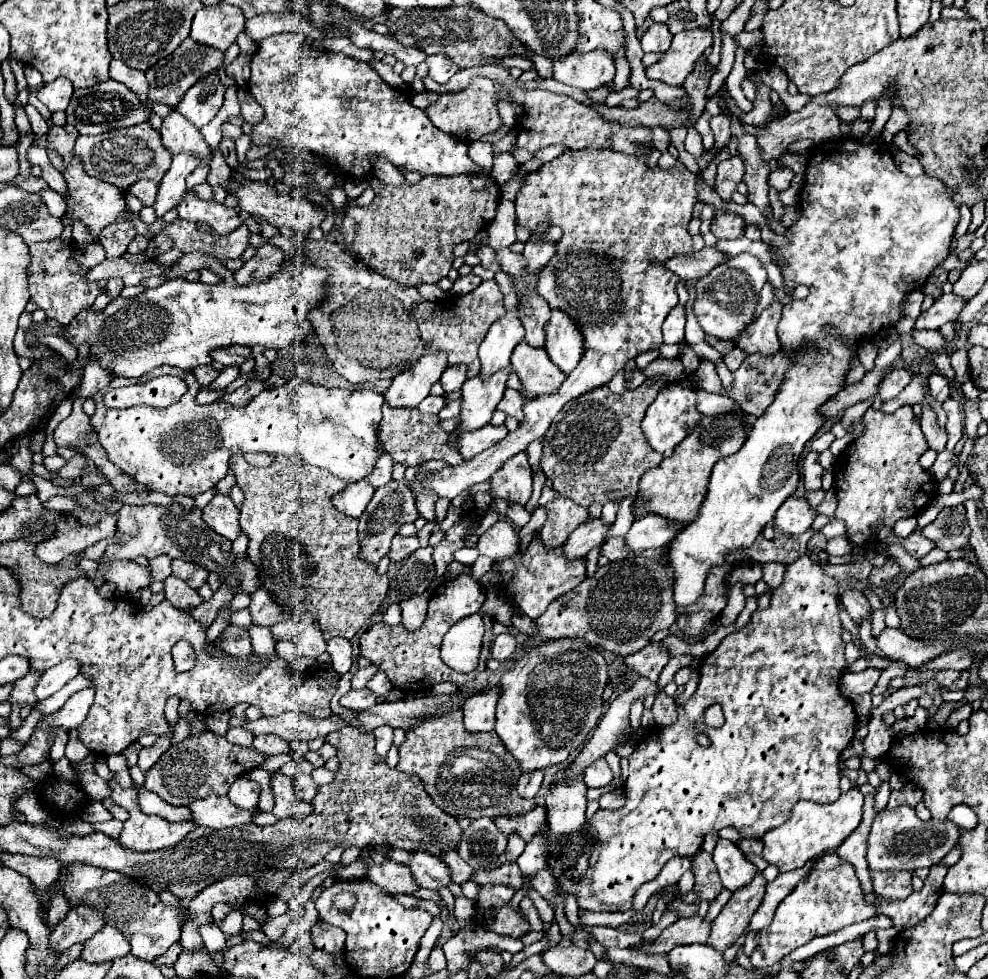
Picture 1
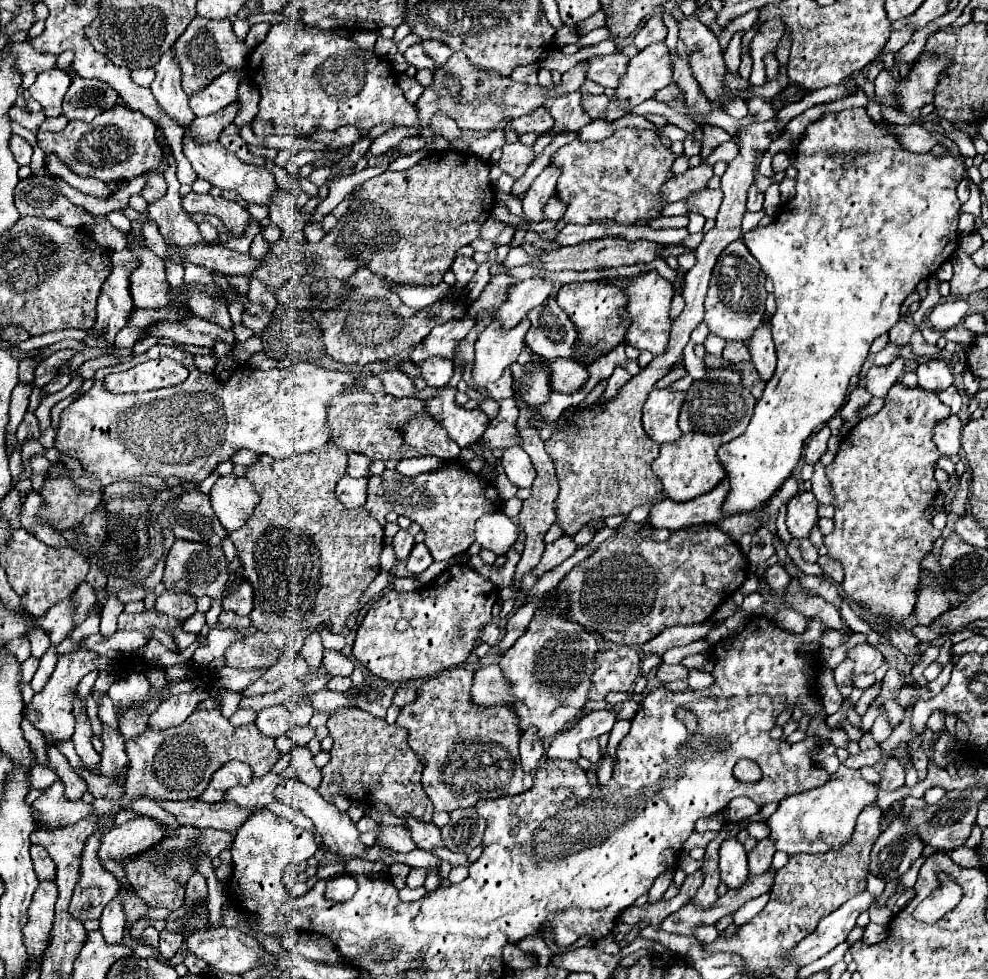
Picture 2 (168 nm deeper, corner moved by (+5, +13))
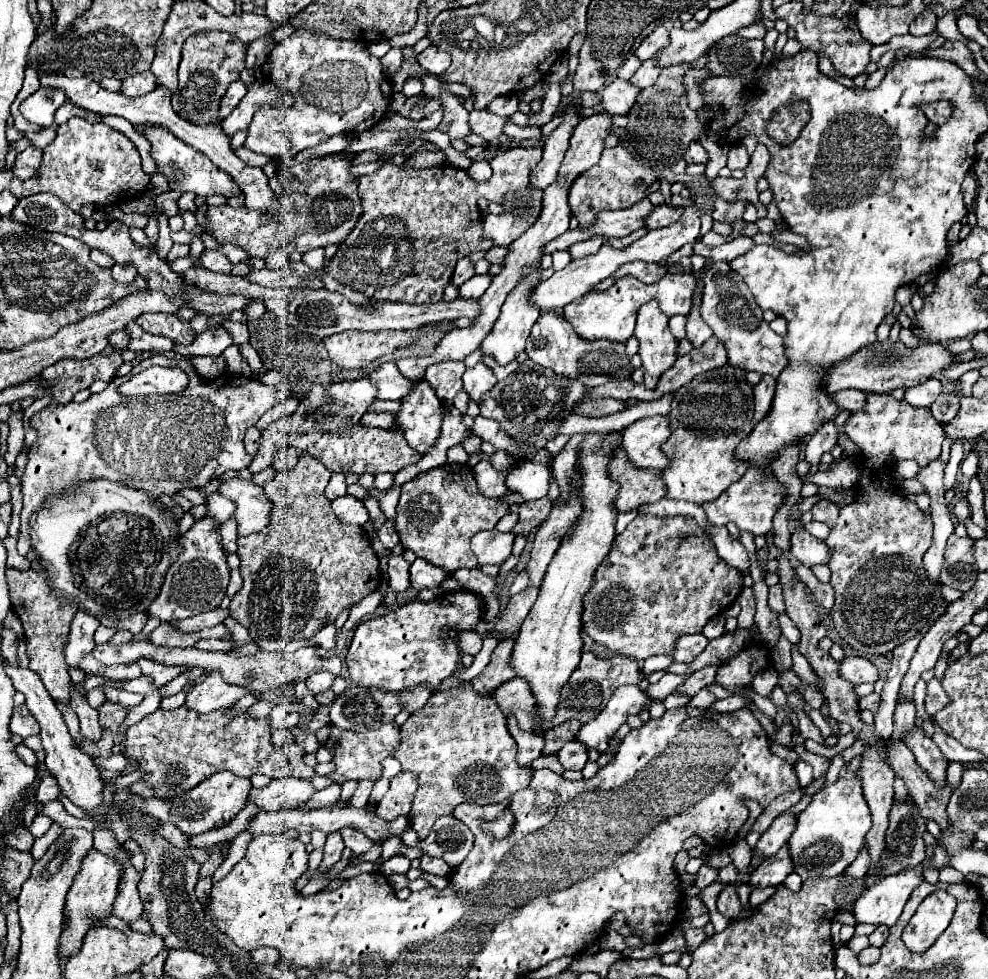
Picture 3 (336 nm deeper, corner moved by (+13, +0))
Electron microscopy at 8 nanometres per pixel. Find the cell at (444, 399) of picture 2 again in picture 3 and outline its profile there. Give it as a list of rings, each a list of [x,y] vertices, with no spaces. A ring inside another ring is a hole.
[[[427,380],[413,384],[413,390],[401,400],[401,410],[395,414],[393,430],[403,430],[407,444],[425,454],[439,438],[446,409]]]

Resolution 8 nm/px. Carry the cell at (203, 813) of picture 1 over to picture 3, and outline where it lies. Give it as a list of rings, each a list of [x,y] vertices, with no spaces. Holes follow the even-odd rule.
[[[287,776],[283,780],[273,780],[267,788],[251,790],[251,800],[255,800],[265,812],[279,812],[279,810],[293,810],[301,808],[309,802],[315,794],[315,786],[309,780]]]

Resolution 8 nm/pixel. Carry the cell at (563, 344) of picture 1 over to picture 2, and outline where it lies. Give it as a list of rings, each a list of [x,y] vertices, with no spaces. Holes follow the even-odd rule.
[[[569,283],[569,285],[563,285],[559,289],[557,303],[571,317],[571,321],[577,329],[579,339],[575,341],[573,349],[575,349],[575,353],[581,353],[581,359],[585,355],[587,357],[599,357],[599,355],[609,353],[611,349],[615,349],[619,343],[623,343],[623,329],[627,329],[623,309],[627,307],[627,295],[617,285],[611,285],[611,283]]]

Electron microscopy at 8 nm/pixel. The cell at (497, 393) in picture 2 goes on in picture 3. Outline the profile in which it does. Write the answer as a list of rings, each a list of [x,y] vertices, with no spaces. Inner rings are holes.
[[[479,362],[479,364],[473,366],[473,368],[467,368],[465,374],[463,374],[463,390],[465,390],[465,392],[471,396],[471,400],[475,400],[475,402],[479,402],[481,396],[483,396],[487,390],[491,390],[491,386],[495,386],[495,382],[497,382],[495,374],[493,374],[483,362]]]

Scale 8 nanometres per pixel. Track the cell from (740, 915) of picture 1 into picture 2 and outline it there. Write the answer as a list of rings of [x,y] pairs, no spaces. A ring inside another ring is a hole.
[[[763,839],[757,843],[757,847],[749,853],[749,877],[763,875],[771,867],[775,847],[771,845],[771,839]]]

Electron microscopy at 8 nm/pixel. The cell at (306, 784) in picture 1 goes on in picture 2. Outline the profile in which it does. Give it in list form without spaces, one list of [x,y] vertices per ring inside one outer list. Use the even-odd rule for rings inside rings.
[[[293,747],[291,755],[293,755],[293,761],[283,771],[283,775],[291,775],[291,777],[303,781],[305,785],[317,789],[321,783],[321,771],[315,767],[313,755],[309,753],[309,749],[307,747]]]

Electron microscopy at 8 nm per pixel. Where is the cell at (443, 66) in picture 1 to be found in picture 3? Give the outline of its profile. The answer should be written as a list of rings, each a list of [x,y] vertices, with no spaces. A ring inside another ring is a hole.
[[[435,46],[425,48],[425,50],[417,56],[417,60],[419,60],[419,64],[421,64],[425,70],[429,70],[431,74],[437,74],[437,76],[445,74],[447,68],[449,68],[449,64],[451,64],[451,56],[449,56],[447,52],[443,52],[443,50],[435,48]]]

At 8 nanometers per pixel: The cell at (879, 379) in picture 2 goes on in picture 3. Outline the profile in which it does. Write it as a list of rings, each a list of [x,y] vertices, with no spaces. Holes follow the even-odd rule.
[[[841,390],[837,394],[833,394],[833,402],[837,404],[839,410],[861,410],[865,406],[865,396],[861,390]]]

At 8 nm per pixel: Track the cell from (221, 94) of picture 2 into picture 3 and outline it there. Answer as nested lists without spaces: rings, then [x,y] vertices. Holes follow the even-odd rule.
[[[237,80],[237,82],[233,82],[229,88],[227,88],[227,94],[223,96],[223,100],[221,100],[221,108],[219,108],[219,114],[221,114],[221,118],[225,118],[227,114],[231,114],[235,108],[237,108],[237,104],[241,102],[241,98],[247,94],[247,84],[243,82],[243,80]]]

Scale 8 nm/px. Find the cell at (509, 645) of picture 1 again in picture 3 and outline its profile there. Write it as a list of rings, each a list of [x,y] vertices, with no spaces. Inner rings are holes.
[[[461,630],[457,634],[457,644],[459,644],[459,650],[463,654],[471,654],[475,656],[479,650],[481,650],[481,644],[483,644],[483,636],[475,630]]]

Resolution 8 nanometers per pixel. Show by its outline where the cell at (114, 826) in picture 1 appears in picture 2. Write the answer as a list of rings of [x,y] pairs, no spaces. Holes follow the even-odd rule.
[[[56,781],[33,803],[33,807],[39,809],[39,821],[47,825],[71,825],[87,816],[93,809],[90,803],[82,799],[71,802],[64,797],[62,781]]]

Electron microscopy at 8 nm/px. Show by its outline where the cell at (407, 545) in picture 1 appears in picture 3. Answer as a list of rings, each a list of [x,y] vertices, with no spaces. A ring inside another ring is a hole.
[[[403,556],[389,558],[389,588],[395,592],[403,592],[411,586],[409,582],[409,562]]]

